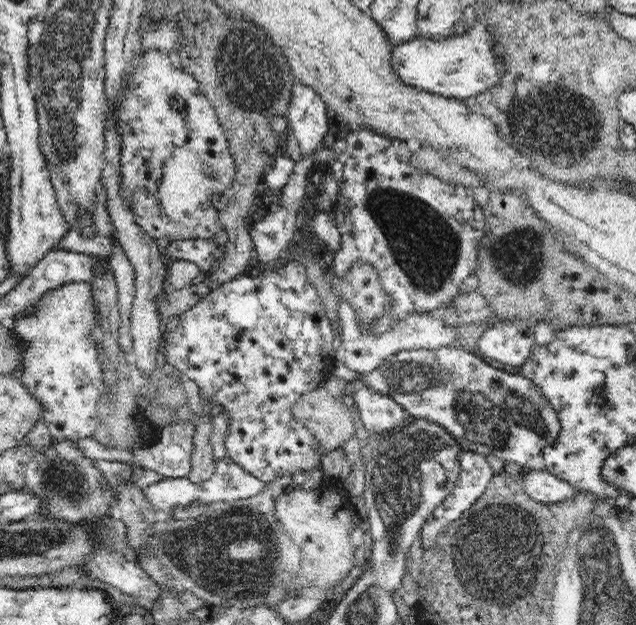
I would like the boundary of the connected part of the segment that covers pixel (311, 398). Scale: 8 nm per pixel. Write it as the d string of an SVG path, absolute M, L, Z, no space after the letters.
M322 385L301 395L289 406L289 415L310 432L311 437L322 450L328 452L342 449L344 443L355 434L353 416L349 411L350 408L347 402L333 397Z

